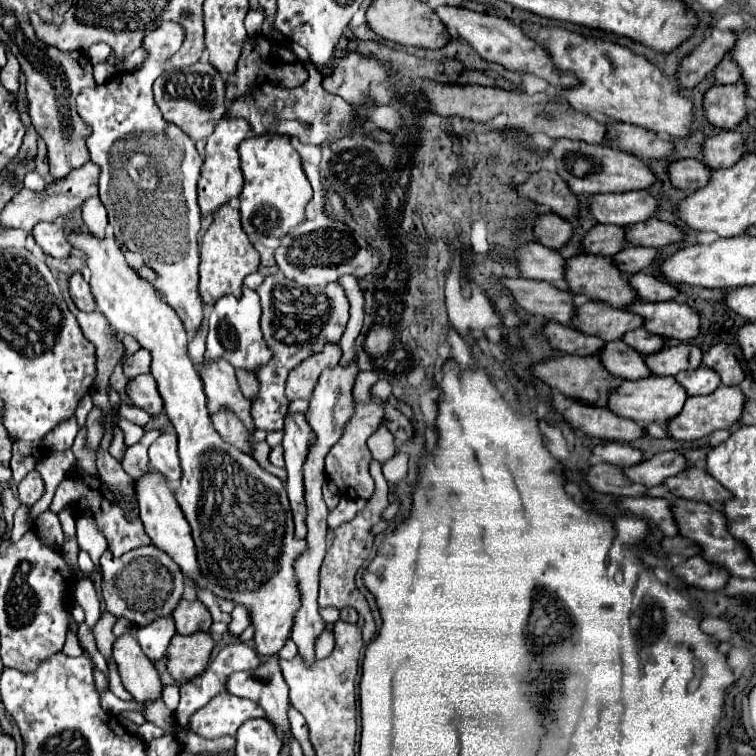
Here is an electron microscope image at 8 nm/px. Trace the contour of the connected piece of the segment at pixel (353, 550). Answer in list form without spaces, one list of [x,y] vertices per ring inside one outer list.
[[[370,461],[370,475],[378,475],[378,485],[376,491],[372,495],[372,499],[368,501],[368,505],[348,523],[342,523],[336,529],[328,531],[328,539],[334,539],[334,543],[328,545],[326,549],[326,557],[324,563],[320,567],[320,595],[318,595],[318,605],[320,607],[354,607],[362,617],[364,617],[364,631],[362,631],[362,639],[366,643],[370,643],[374,639],[374,617],[370,611],[370,605],[366,601],[366,597],[362,595],[362,591],[356,587],[356,573],[362,567],[362,563],[366,561],[372,545],[374,545],[374,533],[372,527],[382,519],[384,509],[388,507],[388,483],[382,477],[382,469],[378,461]]]

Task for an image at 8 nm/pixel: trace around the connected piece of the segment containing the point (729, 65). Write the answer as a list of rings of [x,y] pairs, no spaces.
[[[724,57],[720,65],[716,65],[712,77],[716,83],[736,83],[740,79],[740,71],[728,57]]]

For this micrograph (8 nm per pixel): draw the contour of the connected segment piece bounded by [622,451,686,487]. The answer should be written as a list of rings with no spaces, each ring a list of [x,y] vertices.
[[[666,451],[666,453],[656,453],[654,457],[638,465],[622,469],[622,473],[632,483],[654,487],[654,485],[660,485],[666,477],[672,477],[684,469],[686,469],[686,459],[676,451]]]

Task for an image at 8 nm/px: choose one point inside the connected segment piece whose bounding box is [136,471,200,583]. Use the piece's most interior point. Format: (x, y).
(165, 524)

